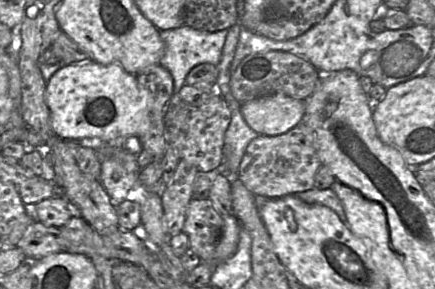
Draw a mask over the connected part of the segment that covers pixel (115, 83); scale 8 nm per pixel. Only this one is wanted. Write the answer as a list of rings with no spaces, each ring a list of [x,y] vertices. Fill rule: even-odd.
[[[92,59],[61,68],[50,78],[45,91],[45,103],[49,108],[54,133],[64,140],[99,138],[105,145],[123,147],[128,137],[139,138],[151,127],[153,98],[138,82],[136,75],[126,72],[118,63],[102,65]]]

